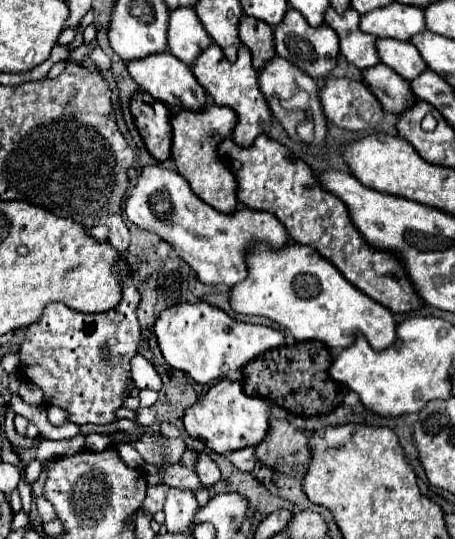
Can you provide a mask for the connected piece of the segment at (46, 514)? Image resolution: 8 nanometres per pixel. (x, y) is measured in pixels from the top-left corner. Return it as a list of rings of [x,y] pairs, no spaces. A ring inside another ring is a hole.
[[[41,495],[39,499],[37,499],[37,507],[39,507],[39,515],[41,515],[41,519],[43,519],[43,523],[47,523],[47,521],[51,521],[51,519],[55,519],[55,513],[53,513],[53,507],[49,505],[49,501]]]

